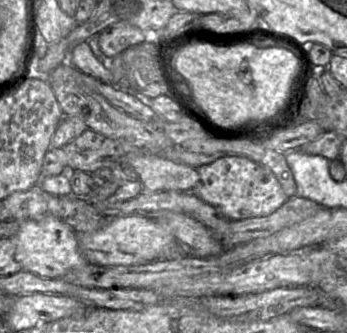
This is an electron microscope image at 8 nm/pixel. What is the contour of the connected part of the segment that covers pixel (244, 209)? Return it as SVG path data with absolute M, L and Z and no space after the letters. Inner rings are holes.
M226 155L197 168L200 176L193 192L229 220L265 217L277 211L288 197L267 167L243 156Z

